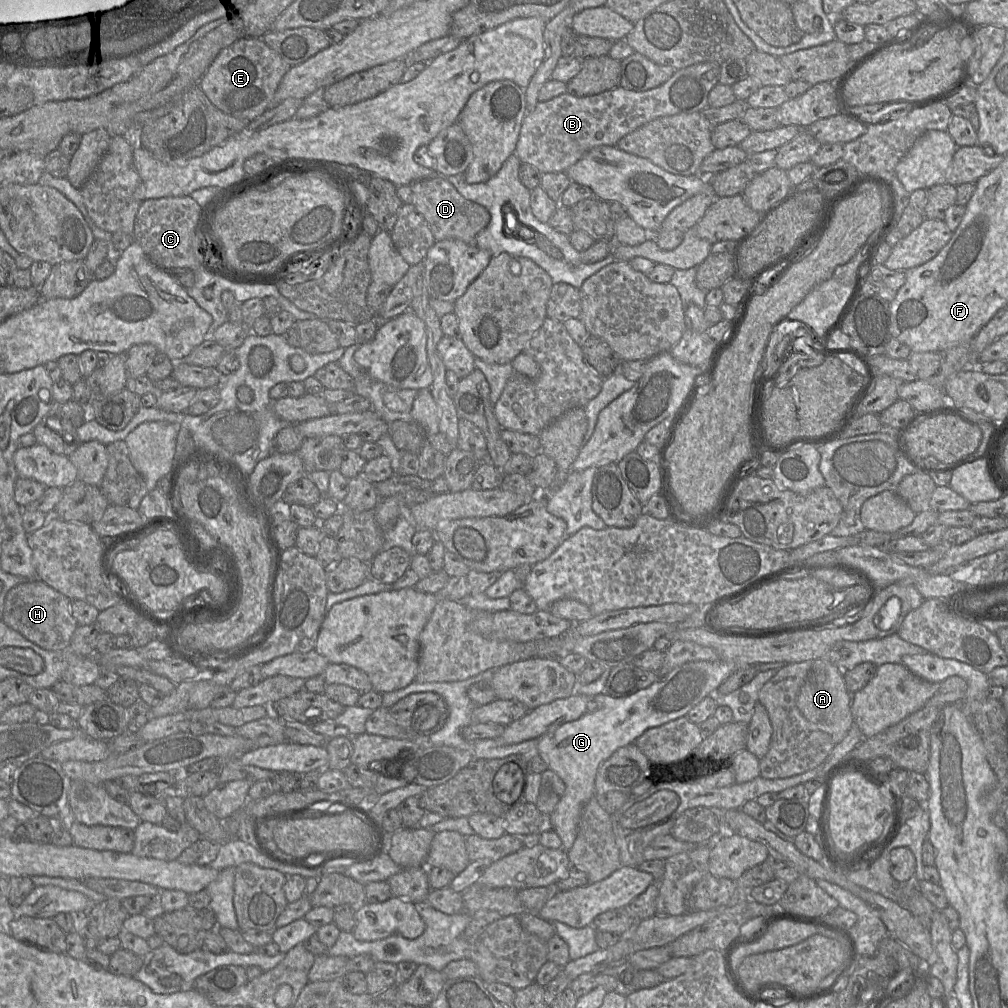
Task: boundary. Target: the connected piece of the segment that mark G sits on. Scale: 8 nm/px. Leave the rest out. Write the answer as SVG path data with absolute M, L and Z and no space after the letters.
M722 660L686 662L630 696L612 697L601 693L590 697L589 710L579 719L566 722L538 738L540 757L565 784L562 798L547 817L547 826L558 834L566 852L576 839L583 807L595 796L599 766L619 748L634 743L647 729L686 716L703 698L714 694L736 670L737 666Z

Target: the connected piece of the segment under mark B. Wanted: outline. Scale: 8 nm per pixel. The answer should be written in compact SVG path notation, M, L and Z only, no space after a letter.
M702 62L676 70L665 83L643 92L626 90L617 86L591 96L577 97L564 93L544 102L538 101L535 108L524 117L514 153L521 163L532 165L541 174L565 173L592 148L602 145L616 146L621 138L656 118L700 112L709 107L708 95L711 89L719 83L719 74L719 63Z

